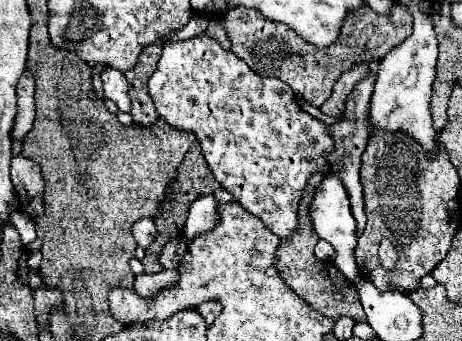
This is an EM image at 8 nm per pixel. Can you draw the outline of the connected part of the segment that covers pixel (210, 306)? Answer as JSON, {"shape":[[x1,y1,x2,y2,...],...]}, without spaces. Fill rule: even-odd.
{"shape":[[208,301,197,306,195,310,199,314,202,314,202,317,204,318,204,320,206,320,206,323,209,325,221,313,222,306,217,301]]}

